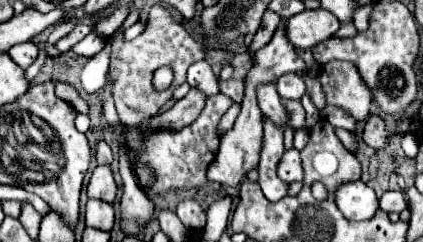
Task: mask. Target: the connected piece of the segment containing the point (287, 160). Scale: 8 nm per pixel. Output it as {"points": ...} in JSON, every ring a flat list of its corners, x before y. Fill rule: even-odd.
{"points":[[289,149,283,153,281,161,279,161,279,169,277,169,279,177,287,183,293,181,301,181,303,179,303,167,301,167,301,157,297,149]]}

